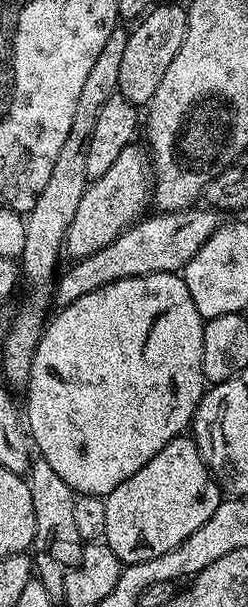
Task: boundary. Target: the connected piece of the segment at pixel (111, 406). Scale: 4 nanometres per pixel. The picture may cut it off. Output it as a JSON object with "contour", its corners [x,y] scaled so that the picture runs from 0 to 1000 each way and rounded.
{"contour":[[[726,450],[706,451],[581,451],[528,455],[496,461],[464,461],[448,468],[415,468],[415,474],[383,474],[383,481],[351,481],[351,488],[319,488],[302,501],[242,506],[194,526],[177,547],[149,568],[141,593],[125,600],[125,619],[109,647],[117,657],[93,662],[93,682],[109,690],[109,708],[125,717],[129,733],[161,753],[206,764],[222,784],[262,794],[266,802],[298,815],[448,812],[496,791],[544,784],[625,745],[641,745],[690,725],[734,720],[766,707],[778,684],[794,680],[794,669],[835,641],[819,619],[819,547],[827,530],[802,521],[802,507],[786,507],[786,494],[770,494],[770,481],[754,481],[754,468]]]}

